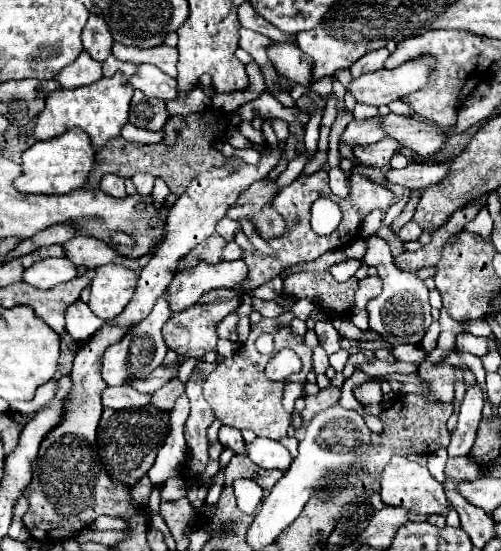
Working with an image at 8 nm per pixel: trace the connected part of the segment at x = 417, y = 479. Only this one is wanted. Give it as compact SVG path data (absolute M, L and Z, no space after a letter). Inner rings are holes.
M393 456L391 462L385 466L381 476L381 500L387 506L403 506L415 514L445 514L449 510L449 500L443 492L441 482L437 482L427 466L421 466L415 460L409 460L405 456Z

